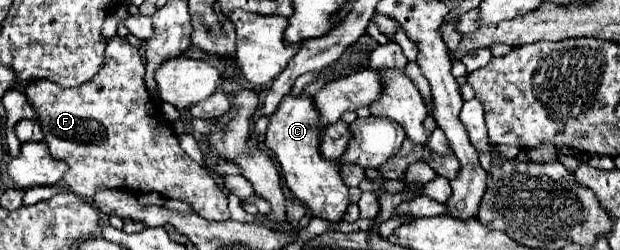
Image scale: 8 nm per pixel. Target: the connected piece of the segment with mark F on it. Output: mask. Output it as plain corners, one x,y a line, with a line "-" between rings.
119,36
107,40
105,64
101,72
83,86
63,88
51,80
37,80
25,88
25,94
29,98
29,104
39,114
39,124
45,134
49,154
69,164
63,182
77,196
91,198
97,188
121,188
125,192
139,190
139,194
157,192
163,194
163,198
183,200
191,204
195,212
201,214
205,220
229,220
227,194
217,186
207,166
197,164
183,152
173,126
149,96
149,90
145,86
145,66
141,62
139,50
127,40

